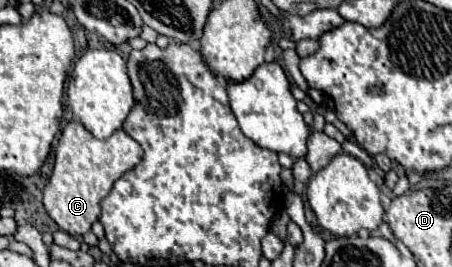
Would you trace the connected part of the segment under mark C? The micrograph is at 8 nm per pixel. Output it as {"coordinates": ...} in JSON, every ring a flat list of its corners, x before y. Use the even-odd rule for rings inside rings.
{"coordinates":[[70,121,56,147,56,163,44,187,44,207,60,229,70,235,84,235,102,213,102,199,110,193,116,179,142,161,142,147,124,131,114,131,108,139,96,139,80,121]]}

